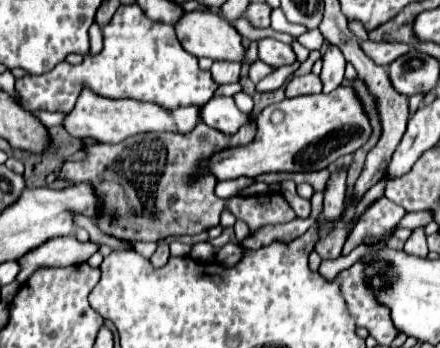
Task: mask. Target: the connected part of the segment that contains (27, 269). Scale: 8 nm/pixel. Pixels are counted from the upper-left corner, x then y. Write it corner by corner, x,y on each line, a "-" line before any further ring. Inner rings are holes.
58,236
58,240
46,240
42,248
34,248
34,252
26,252
26,256
22,256
22,260
18,262
20,272
16,276
16,282
24,284
38,268
82,264
96,250
96,242
78,242
74,236

